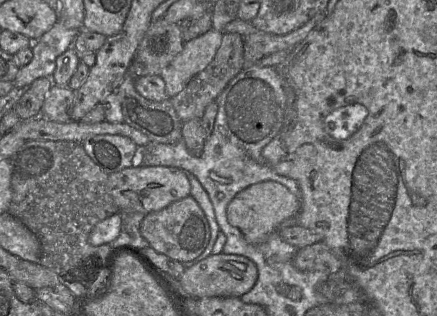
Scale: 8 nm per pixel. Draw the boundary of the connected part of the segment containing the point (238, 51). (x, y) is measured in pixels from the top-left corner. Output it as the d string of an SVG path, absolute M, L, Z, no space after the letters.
M223 33L222 42L209 65L197 73L177 95L170 98L182 122L200 120L206 107L216 101L227 84L245 67L244 37L238 33Z

